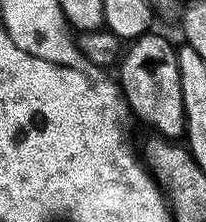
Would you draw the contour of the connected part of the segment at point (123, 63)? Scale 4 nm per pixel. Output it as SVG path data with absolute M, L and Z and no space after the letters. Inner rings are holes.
M148 32L130 43L131 46L122 51L117 62L117 81L119 89L123 91L124 98L130 113L135 114L147 126L152 126L154 133L161 138L179 140L184 137L187 125L185 124L185 100L181 96L181 72L179 71L179 51L176 43L171 43L163 34Z

